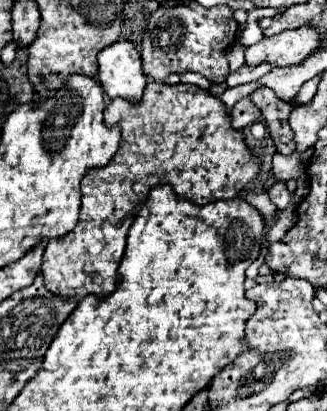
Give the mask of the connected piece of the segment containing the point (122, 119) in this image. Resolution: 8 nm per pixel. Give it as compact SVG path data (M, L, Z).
M152 82L146 86L144 98L140 104L130 104L130 102L124 102L122 98L112 100L110 106L104 110L104 120L108 122L108 126L112 124L120 126L122 146L108 166L90 170L84 176L82 208L80 208L80 220L76 228L60 240L50 240L44 248L44 260L42 260L44 286L48 288L48 292L66 300L72 300L72 298L82 300L88 294L104 298L114 292L118 264L124 254L124 236L126 236L124 220L134 216L140 204L146 202L148 190L152 190L158 184L168 184L174 188L174 192L180 198L192 204L204 206L208 202L236 198L238 188L244 184L250 184L256 178L260 168L260 162L250 154L242 132L230 126L230 116L226 112L224 102L220 102L216 96L204 92L194 84L168 86L168 84Z

